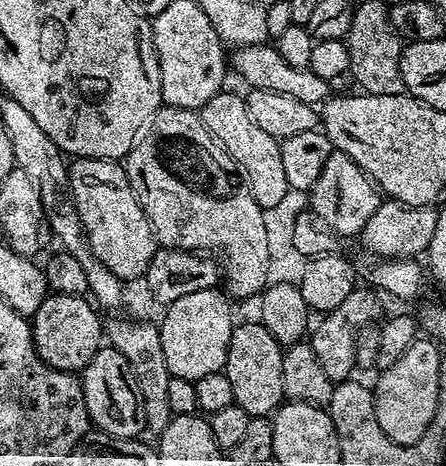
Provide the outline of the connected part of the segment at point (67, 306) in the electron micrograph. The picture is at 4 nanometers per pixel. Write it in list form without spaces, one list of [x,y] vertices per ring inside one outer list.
[[[48,293],[47,299],[43,301],[41,308],[37,308],[31,322],[31,335],[35,338],[35,347],[41,360],[45,360],[45,364],[58,370],[82,371],[83,367],[89,364],[89,360],[93,360],[93,356],[101,349],[101,343],[105,338],[105,326],[101,318],[99,322],[98,313],[100,314],[100,311],[86,297]]]

